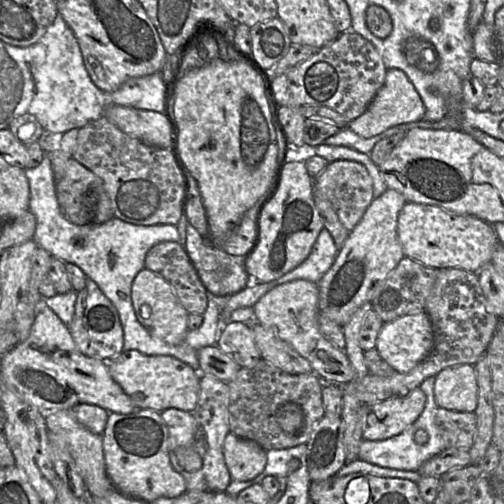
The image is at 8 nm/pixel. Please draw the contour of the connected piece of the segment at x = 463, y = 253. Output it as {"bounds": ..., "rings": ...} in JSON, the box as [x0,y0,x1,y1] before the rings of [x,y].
{"bounds":[397,202,498,273],"rings":[[[407,202],[399,212],[397,233],[406,257],[438,270],[461,269],[472,273],[491,262],[498,241],[491,224],[475,216],[413,202]]]}

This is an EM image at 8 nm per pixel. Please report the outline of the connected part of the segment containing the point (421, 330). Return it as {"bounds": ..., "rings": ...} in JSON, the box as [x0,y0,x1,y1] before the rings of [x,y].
{"bounds":[375,309,433,373],"rings":[[[424,309],[384,323],[375,349],[396,372],[406,373],[429,355],[433,345],[433,327]]]}

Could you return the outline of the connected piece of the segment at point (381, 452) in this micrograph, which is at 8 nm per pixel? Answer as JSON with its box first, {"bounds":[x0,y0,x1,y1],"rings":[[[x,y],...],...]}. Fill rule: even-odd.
{"bounds":[358,377,447,471],"rings":[[[429,377],[420,384],[420,388],[426,395],[426,404],[419,418],[406,430],[396,436],[385,440],[373,441],[363,439],[359,446],[358,459],[386,468],[418,471],[425,461],[447,449],[440,430],[435,423],[435,414],[439,406],[436,404],[434,398],[434,383],[435,377]],[[418,430],[425,430],[427,432],[428,440],[426,443],[417,444],[415,442],[414,435]]]}

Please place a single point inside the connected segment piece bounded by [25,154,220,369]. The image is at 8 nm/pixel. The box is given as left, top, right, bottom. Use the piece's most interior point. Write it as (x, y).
(111, 254)

